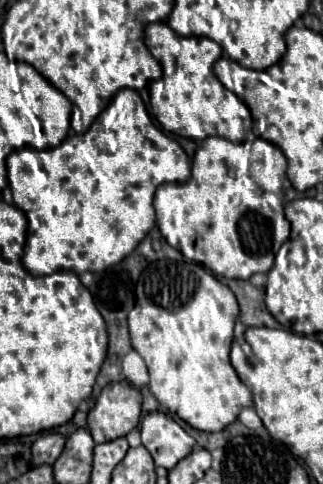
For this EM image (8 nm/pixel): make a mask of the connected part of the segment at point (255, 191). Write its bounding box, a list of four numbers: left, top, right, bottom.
[153,136,290,280]

